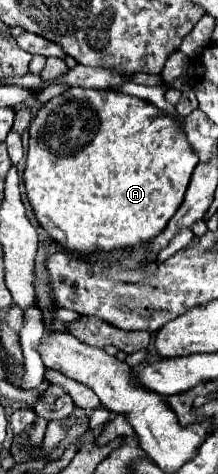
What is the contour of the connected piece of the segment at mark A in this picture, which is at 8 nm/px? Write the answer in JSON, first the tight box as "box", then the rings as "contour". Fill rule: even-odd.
{"box":[24,87,198,255],"contour":[[[70,87],[62,95],[50,99],[46,105],[42,105],[30,123],[30,141],[28,141],[28,159],[24,169],[24,187],[28,201],[34,209],[34,215],[38,223],[50,233],[52,239],[56,239],[62,247],[76,251],[80,255],[94,253],[94,251],[112,251],[128,245],[138,245],[144,241],[150,241],[158,237],[166,223],[174,217],[174,211],[182,205],[186,187],[190,183],[190,175],[198,163],[198,155],[190,147],[186,133],[182,131],[182,123],[170,115],[164,115],[158,107],[154,107],[148,101],[142,101],[138,97],[120,93],[120,91],[98,91],[98,89],[84,89],[84,87]]]}

